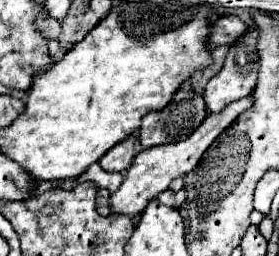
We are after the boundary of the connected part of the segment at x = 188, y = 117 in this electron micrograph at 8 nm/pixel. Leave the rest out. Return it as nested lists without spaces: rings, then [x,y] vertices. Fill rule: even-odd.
[[[185,83],[163,111],[143,117],[139,141],[145,149],[183,141],[203,123],[205,117],[207,111],[203,97],[195,95]]]

